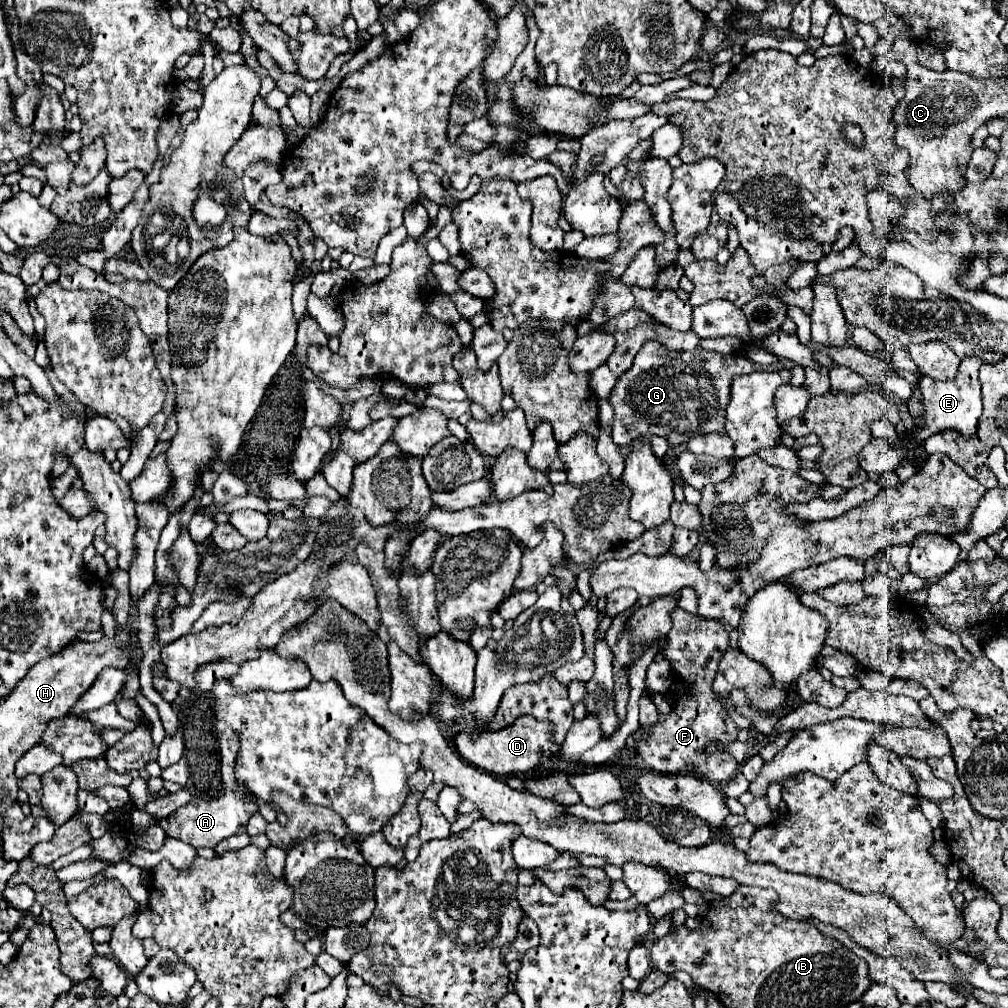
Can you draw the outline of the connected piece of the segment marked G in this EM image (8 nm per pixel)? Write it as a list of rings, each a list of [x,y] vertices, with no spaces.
[[[646,342],[636,354],[632,368],[618,378],[608,398],[616,410],[612,438],[618,446],[626,446],[638,436],[656,434],[670,440],[670,448],[678,448],[688,444],[694,436],[712,432],[724,434],[732,378],[760,370],[776,370],[776,366],[754,364],[740,354],[720,356],[704,348],[696,348],[692,352],[672,352],[660,342]]]

